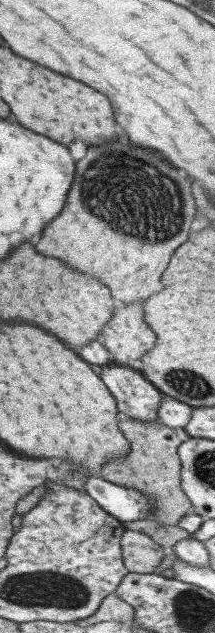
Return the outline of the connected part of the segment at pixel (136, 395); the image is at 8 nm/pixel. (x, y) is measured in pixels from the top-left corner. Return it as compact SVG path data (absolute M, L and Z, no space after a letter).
M115 363L101 368L102 381L112 391L120 415L144 422L157 421L162 395L152 383L146 381L141 371Z

